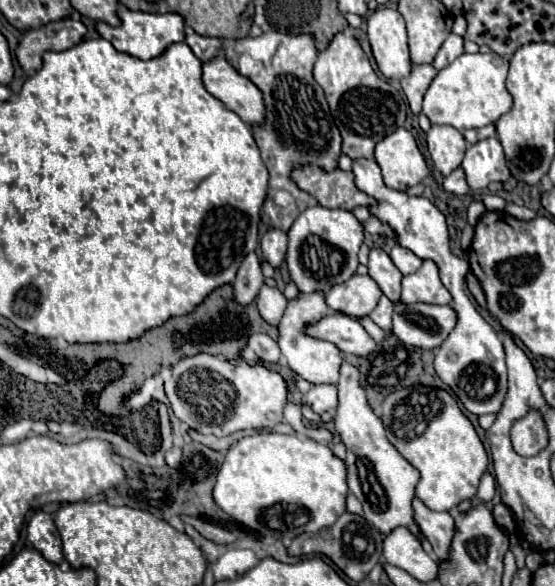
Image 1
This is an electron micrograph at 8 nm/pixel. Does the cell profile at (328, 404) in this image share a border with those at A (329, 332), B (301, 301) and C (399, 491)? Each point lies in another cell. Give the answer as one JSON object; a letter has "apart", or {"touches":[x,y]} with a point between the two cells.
{"A":"apart","B":{"touches":[324,383]},"C":{"touches":[337,398]}}

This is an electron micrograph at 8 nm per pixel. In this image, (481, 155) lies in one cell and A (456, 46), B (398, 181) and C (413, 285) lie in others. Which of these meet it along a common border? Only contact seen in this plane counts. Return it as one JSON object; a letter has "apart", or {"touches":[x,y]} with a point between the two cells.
{"A":"apart","B":"apart","C":"apart"}

